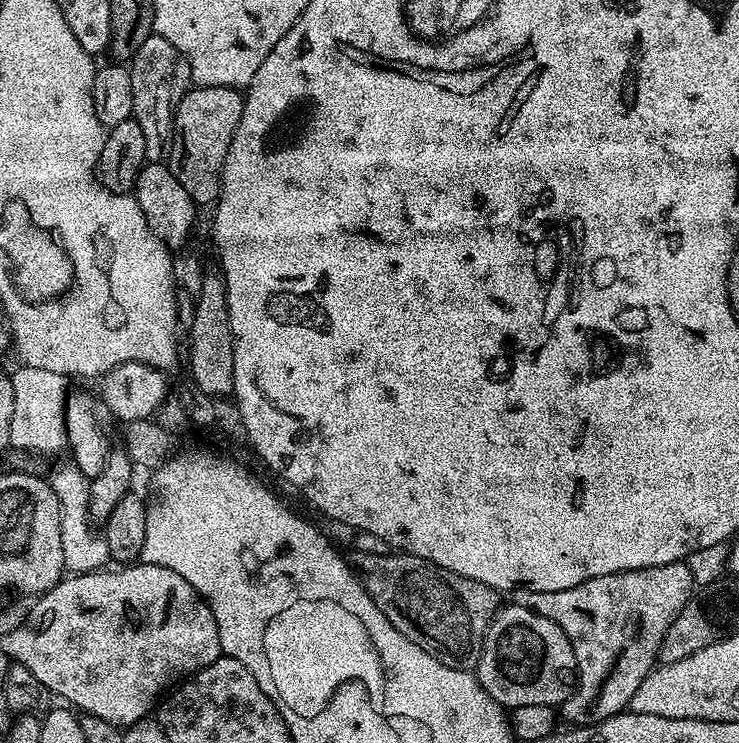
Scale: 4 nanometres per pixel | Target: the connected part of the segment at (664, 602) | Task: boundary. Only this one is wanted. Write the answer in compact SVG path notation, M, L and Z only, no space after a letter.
M670 562L666 566L602 574L578 586L570 586L570 590L527 593L527 607L542 618L550 618L550 622L557 624L574 650L578 673L576 691L562 705L563 719L565 716L569 725L591 726L611 716L617 716L631 705L634 690L638 690L638 686L642 686L644 679L657 667L662 638L666 638L666 630L670 630L670 622L678 618L682 606L693 599L692 590L694 583L687 565L684 562Z

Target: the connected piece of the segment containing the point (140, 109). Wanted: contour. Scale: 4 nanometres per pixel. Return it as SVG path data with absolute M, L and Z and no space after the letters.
M153 34L133 54L130 71L134 86L132 114L146 137L146 161L150 164L167 161L171 157L172 140L176 136L176 107L189 88L193 87L190 62L186 62L182 50L178 50L174 42L166 42L166 38Z

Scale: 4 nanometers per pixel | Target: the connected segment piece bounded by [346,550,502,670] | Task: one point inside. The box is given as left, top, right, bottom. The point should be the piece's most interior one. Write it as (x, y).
(448, 615)

